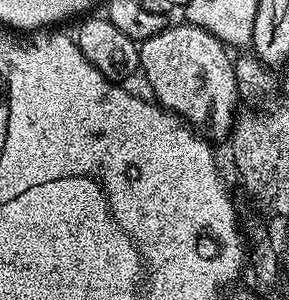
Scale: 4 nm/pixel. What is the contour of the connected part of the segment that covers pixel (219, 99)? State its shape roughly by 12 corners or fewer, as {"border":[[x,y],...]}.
{"border":[[173,23],[140,44],[155,103],[213,141],[233,131],[233,57]]}

